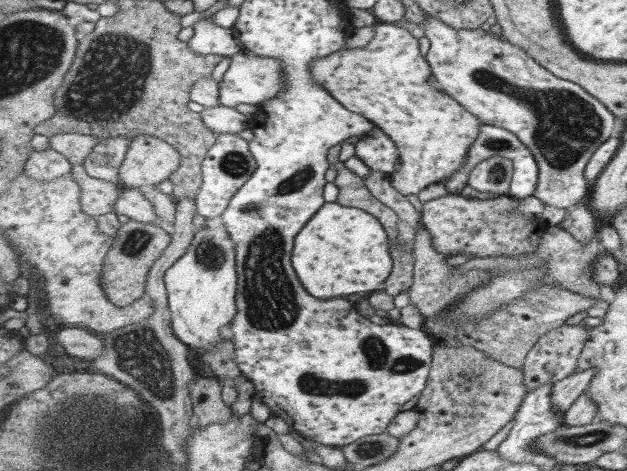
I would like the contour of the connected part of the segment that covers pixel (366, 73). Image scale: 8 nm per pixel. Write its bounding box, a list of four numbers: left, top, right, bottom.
[311,21,484,195]

